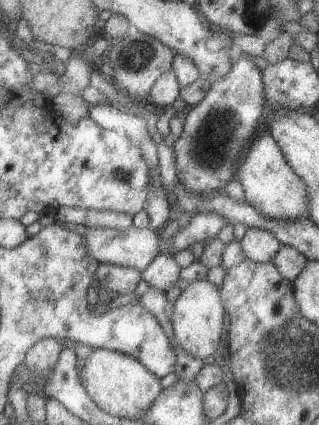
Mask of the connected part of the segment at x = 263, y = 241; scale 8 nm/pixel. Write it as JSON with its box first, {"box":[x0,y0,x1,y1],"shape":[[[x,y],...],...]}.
{"box":[239,228,281,263],"shape":[[[247,228],[239,241],[243,256],[256,263],[270,263],[281,249],[281,241],[273,232],[262,228]]]}

